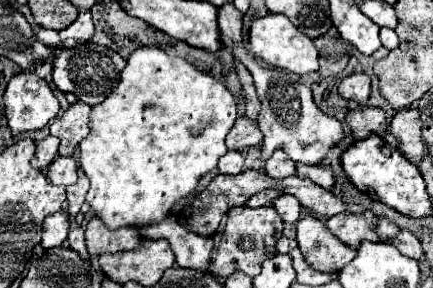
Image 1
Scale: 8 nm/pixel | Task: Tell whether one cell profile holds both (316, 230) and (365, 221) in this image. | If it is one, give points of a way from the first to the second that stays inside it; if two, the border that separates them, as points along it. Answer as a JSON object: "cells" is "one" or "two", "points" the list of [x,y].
{"cells":"two","points":[[325,218],[326,226],[329,227],[330,232],[336,238],[345,242],[348,246],[357,249]]}

